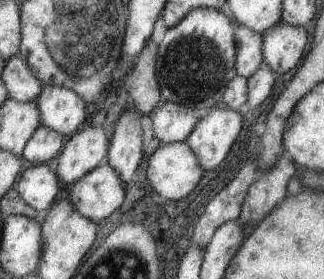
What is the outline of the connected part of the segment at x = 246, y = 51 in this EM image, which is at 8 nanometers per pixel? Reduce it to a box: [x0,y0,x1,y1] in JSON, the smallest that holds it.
[234,26,264,78]

